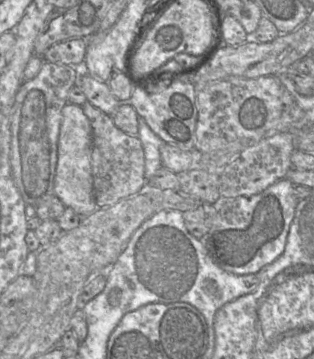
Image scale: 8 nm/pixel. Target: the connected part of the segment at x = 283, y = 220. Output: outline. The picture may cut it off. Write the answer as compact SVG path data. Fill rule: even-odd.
M286 178L278 180L264 191L236 198L221 199L213 203L215 214L207 234L200 238L213 262L221 269L246 275L258 272L264 266L275 261L284 251L290 225L294 218L298 199L294 195L295 185Z

